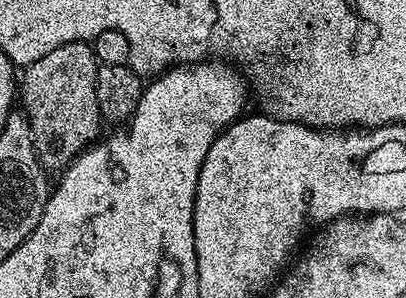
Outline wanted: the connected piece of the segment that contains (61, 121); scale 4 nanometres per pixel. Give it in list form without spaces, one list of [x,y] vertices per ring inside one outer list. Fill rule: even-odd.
[[[80,40],[56,46],[44,58],[25,65],[26,73],[20,76],[20,108],[26,113],[34,149],[44,166],[61,169],[99,139],[104,121],[96,102],[98,65],[93,47]]]

